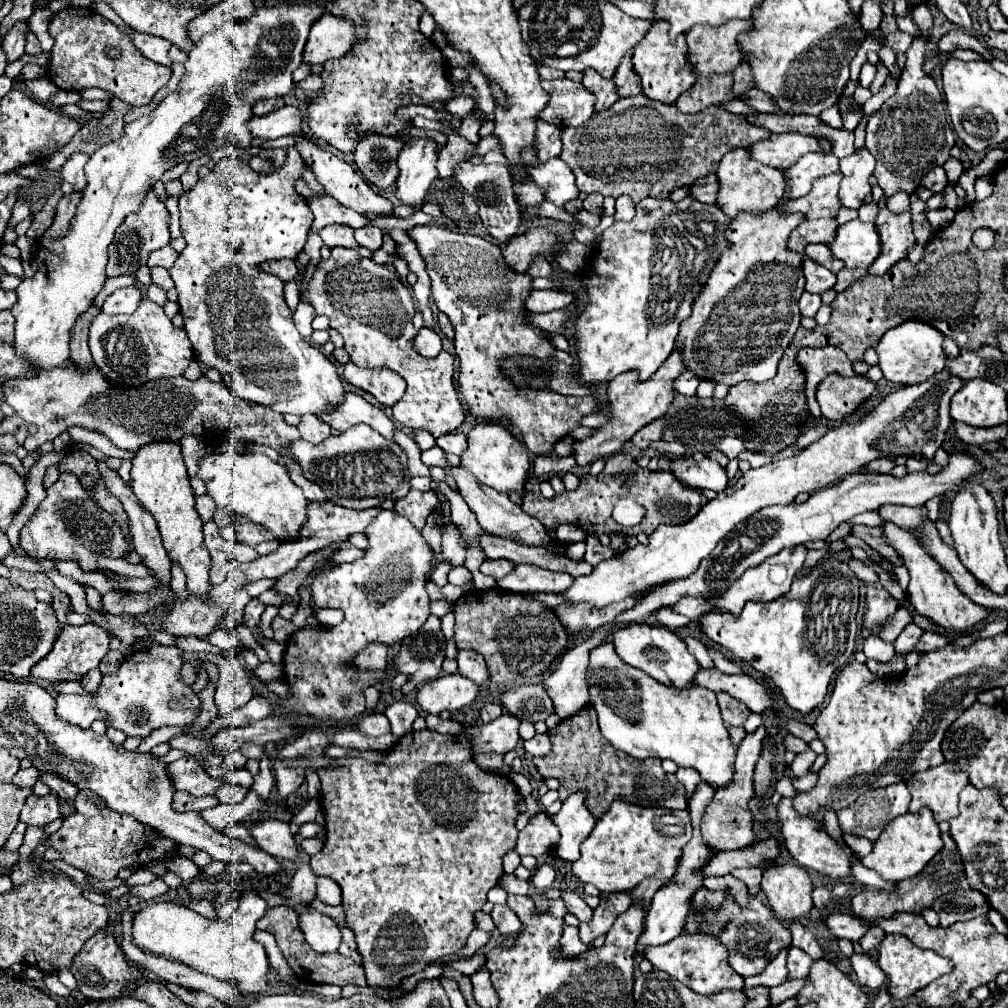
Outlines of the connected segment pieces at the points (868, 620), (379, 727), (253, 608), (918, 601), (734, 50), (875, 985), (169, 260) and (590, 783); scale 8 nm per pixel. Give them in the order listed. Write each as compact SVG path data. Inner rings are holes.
M869 585L867 587L867 597L865 597L867 609L863 617L863 625L871 629L873 633L879 633L879 623L887 617L893 615L899 609L899 601L895 601L885 589Z
M371 713L371 715L365 715L361 719L361 723L355 727L357 731L361 733L367 733L367 735L373 735L373 737L379 737L383 733L389 733L391 727L389 727L389 721L383 713Z
M251 599L245 607L245 625L251 629L251 631L259 631L257 623L259 623L259 617L261 613L265 611L265 605L259 601L259 599Z
M883 523L883 533L885 533L885 541L903 557L905 567L911 573L911 583L909 583L909 591L907 591L907 599L909 603L917 609L919 615L927 617L931 623L935 623L937 627L945 629L947 633L971 633L973 627L989 617L989 609L979 607L977 603L969 601L969 597L965 597L955 581L951 579L951 575L919 545L917 537L913 537L913 531L909 529L899 529L893 523Z
M733 19L721 27L709 27L709 25L697 25L687 33L687 61L693 67L693 71L701 77L711 77L713 73L717 75L731 75L735 67L741 63L741 51L737 45L737 35L741 31L749 31L751 21L745 19Z
M853 953L851 965L857 973L859 985L863 985L871 993L875 993L881 987L881 983L885 981L885 973L879 969L879 965L867 953L861 953L861 955Z
M169 245L167 247L163 247L163 249L157 249L157 251L153 251L151 255L149 255L149 267L155 267L155 265L159 265L159 267L165 267L165 269L169 269L173 263L175 263L175 259L179 257L179 253L177 251L173 251Z
M585 705L579 713L563 719L555 729L549 729L549 739L551 751L545 757L533 757L533 765L541 777L559 779L559 801L565 801L577 791L585 791L585 807L595 819L599 819L615 799L645 807L687 809L685 787L675 775L663 771L659 759L633 759L627 753L613 749L613 745L601 737L593 705Z

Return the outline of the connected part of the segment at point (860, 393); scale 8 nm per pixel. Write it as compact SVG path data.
M829 375L817 389L817 401L823 417L839 421L853 415L873 393L875 385L867 377L853 375L849 379L841 375Z

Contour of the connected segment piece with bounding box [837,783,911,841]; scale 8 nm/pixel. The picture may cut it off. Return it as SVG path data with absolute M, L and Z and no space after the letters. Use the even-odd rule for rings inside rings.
M905 783L873 789L857 797L853 805L839 811L841 831L855 833L875 841L887 827L889 821L903 815L909 807L911 795Z

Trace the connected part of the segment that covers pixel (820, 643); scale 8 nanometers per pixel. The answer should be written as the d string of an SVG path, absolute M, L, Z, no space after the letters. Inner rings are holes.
M831 559L827 563L817 563L817 567L813 567L807 577L795 579L791 591L785 597L771 603L749 601L739 617L727 613L707 613L699 619L699 627L713 643L729 649L735 659L749 663L755 671L769 677L791 709L809 715L825 701L833 677L849 663L851 655L855 653L855 639L859 629L855 619L857 609L859 579L853 577L853 571L845 563Z

